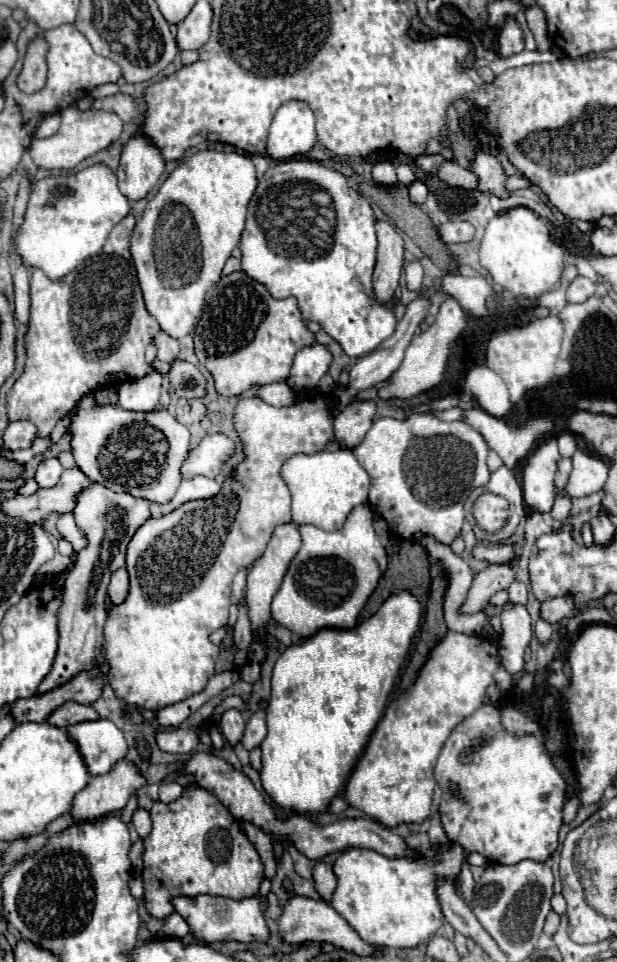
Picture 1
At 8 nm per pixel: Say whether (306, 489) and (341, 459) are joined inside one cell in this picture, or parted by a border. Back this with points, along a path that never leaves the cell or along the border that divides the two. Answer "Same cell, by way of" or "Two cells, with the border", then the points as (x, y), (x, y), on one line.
Same cell, by way of (320, 476)

